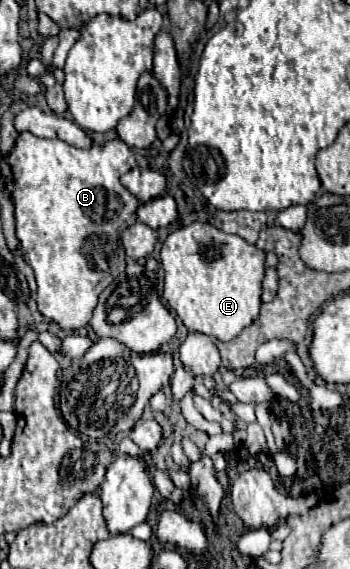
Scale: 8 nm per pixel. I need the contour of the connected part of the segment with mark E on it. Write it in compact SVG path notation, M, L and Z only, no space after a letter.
M194 222L174 230L166 238L160 262L164 268L162 298L190 332L232 340L258 318L264 252L240 236L226 234L206 222Z

